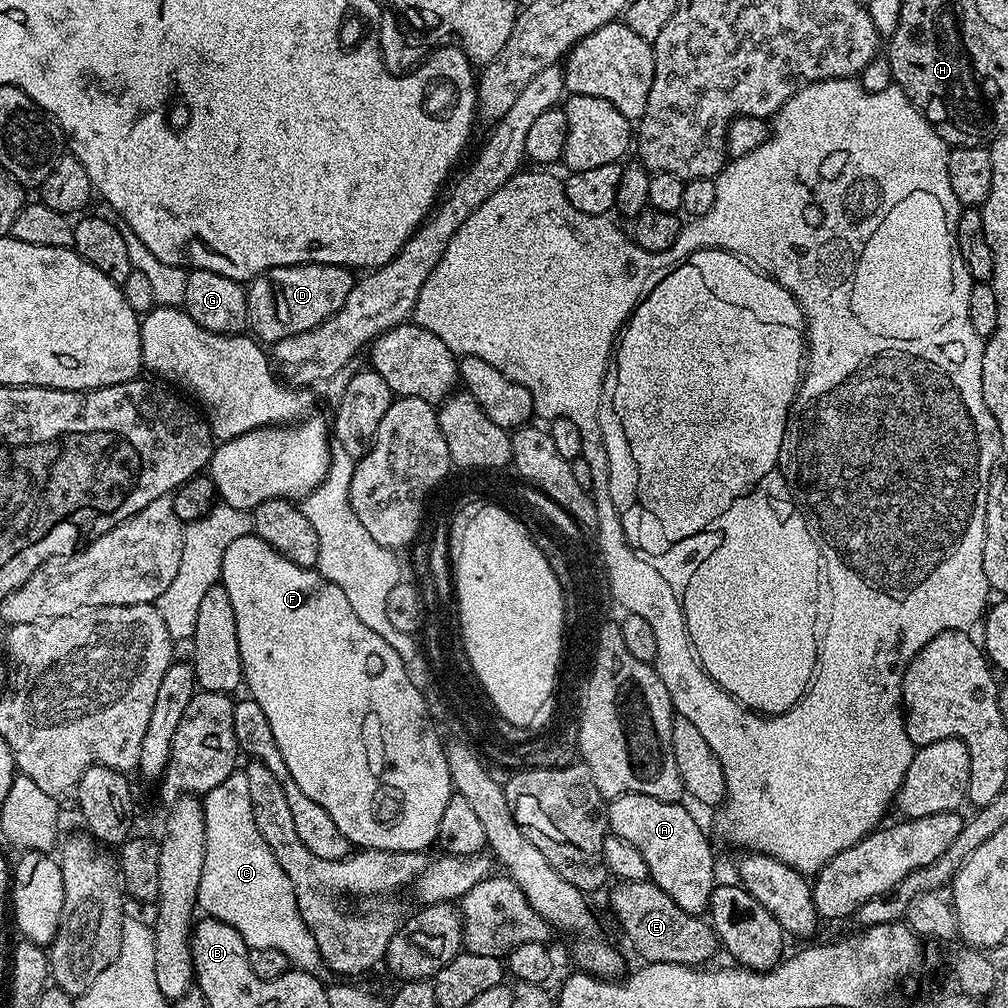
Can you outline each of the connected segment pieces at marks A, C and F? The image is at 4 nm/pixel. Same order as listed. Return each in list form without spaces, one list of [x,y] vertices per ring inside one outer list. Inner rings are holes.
[[[646,794],[617,796],[608,804],[608,826],[611,835],[622,838],[646,858],[648,879],[658,885],[663,892],[686,914],[704,916],[712,890],[718,883],[716,860],[712,857],[712,844],[700,824],[677,802],[670,804]]]
[[[237,770],[214,790],[204,793],[206,822],[206,858],[202,866],[202,882],[196,899],[205,917],[221,920],[243,938],[248,948],[278,950],[286,954],[289,965],[302,972],[319,973],[322,968],[318,942],[302,920],[294,886],[286,878],[286,870],[278,866],[278,858],[266,846],[258,826],[254,826],[254,806],[250,806],[250,790],[246,774]]]
[[[255,534],[239,536],[226,546],[226,558],[222,558],[220,578],[230,594],[230,606],[234,606],[234,622],[238,622],[238,650],[242,654],[244,667],[244,684],[248,688],[247,695],[258,706],[262,706],[262,714],[266,714],[266,722],[270,722],[270,730],[274,733],[274,742],[278,742],[278,750],[282,750],[282,759],[286,762],[286,770],[298,782],[298,790],[306,794],[330,818],[334,818],[334,826],[346,834],[349,845],[357,849],[377,848],[383,852],[424,852],[431,844],[437,843],[438,822],[442,822],[442,813],[446,811],[446,802],[454,794],[450,766],[446,762],[446,748],[440,745],[440,736],[436,733],[437,725],[427,714],[426,702],[416,687],[409,681],[402,658],[378,634],[370,630],[354,612],[342,590],[332,581],[320,575],[316,568],[303,568],[278,554],[267,542]]]

